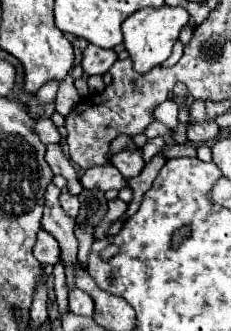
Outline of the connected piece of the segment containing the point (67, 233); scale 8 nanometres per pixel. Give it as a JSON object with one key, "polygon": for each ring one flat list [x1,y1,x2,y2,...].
{"polygon":[[50,183,44,195,44,217,42,217,42,227,52,233,62,249,62,261,64,261,64,269,66,269,66,285,68,291,76,289,74,285,74,273,76,269,76,255,78,255,78,239,74,233,76,221,72,217,66,217,66,213,62,211,60,203,60,189]]}

